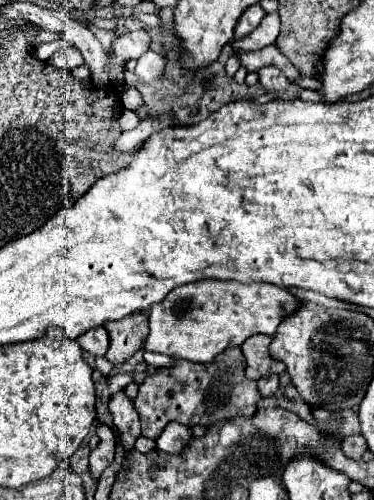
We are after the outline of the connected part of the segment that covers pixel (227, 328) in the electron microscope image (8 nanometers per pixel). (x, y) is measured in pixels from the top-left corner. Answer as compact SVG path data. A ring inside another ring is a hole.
M205 279L173 289L161 303L155 303L149 313L149 335L145 351L165 353L175 359L209 363L215 355L231 345L243 345L255 333L273 335L285 313L293 313L301 301L285 287L269 283L239 283Z

